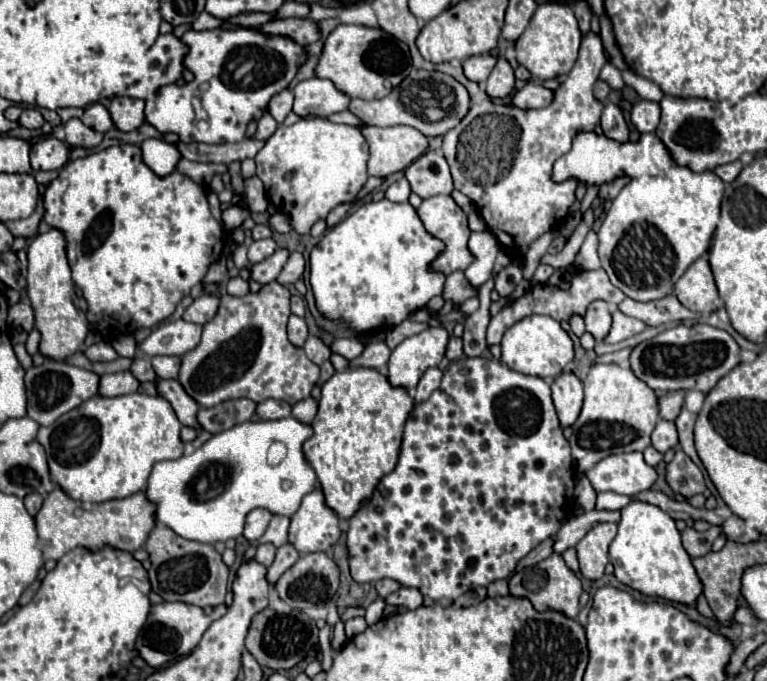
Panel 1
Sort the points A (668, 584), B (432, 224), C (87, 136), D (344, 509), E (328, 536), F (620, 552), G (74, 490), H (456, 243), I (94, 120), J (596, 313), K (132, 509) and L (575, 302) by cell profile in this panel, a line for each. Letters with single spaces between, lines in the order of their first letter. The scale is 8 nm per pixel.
A F
B H
C
D
E
G
I
J
K
L

